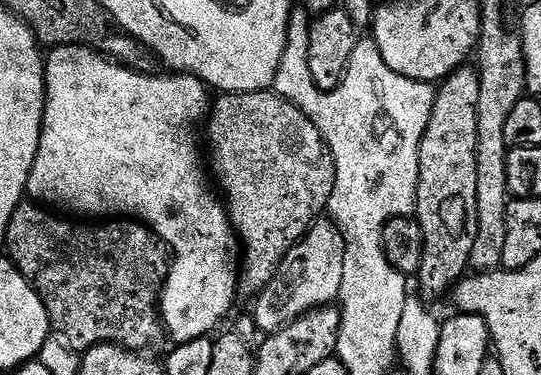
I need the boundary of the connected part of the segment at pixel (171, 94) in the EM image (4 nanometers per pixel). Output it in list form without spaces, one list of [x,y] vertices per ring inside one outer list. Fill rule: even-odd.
[[[88,46],[54,47],[46,55],[43,71],[45,72],[47,99],[45,100],[45,112],[43,113],[41,140],[37,148],[37,160],[33,164],[33,172],[29,172],[26,197],[36,204],[46,204],[48,207],[56,206],[56,208],[51,208],[59,212],[72,210],[75,213],[72,215],[82,216],[87,220],[119,219],[143,223],[147,229],[152,230],[158,236],[171,257],[167,278],[163,281],[163,292],[159,296],[159,312],[166,337],[168,339],[171,337],[172,343],[178,344],[180,342],[192,342],[198,338],[206,338],[212,333],[210,330],[216,329],[215,331],[218,331],[220,329],[218,326],[222,324],[223,317],[230,312],[231,305],[234,304],[235,298],[237,299],[241,248],[238,237],[233,233],[231,223],[228,220],[226,205],[221,201],[220,195],[216,193],[209,181],[209,174],[205,169],[204,155],[203,158],[199,155],[201,127],[209,114],[208,87],[204,86],[200,78],[194,78],[191,74],[178,72],[138,74],[136,70],[130,70],[129,67],[121,66],[114,60],[108,60],[104,55],[90,50]]]

